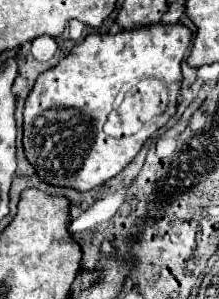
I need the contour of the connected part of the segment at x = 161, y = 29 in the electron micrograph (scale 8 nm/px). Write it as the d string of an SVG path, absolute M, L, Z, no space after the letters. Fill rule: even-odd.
M153 24L117 34L89 34L81 44L73 46L73 50L57 66L43 72L35 80L35 86L29 92L23 108L25 158L37 170L37 176L51 186L73 188L77 192L87 192L117 176L135 158L147 138L175 114L177 92L183 78L181 60L189 44L191 30L181 24ZM163 82L169 86L169 110L165 110L167 88Z

